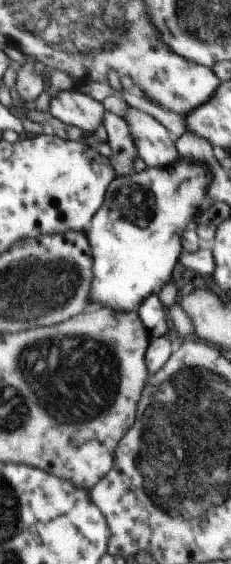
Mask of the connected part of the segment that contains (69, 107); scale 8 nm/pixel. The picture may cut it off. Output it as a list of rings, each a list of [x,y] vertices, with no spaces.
[[[78,87],[60,90],[51,100],[50,111],[70,126],[78,126],[85,132],[96,132],[105,124],[106,108],[102,101],[83,93]]]

